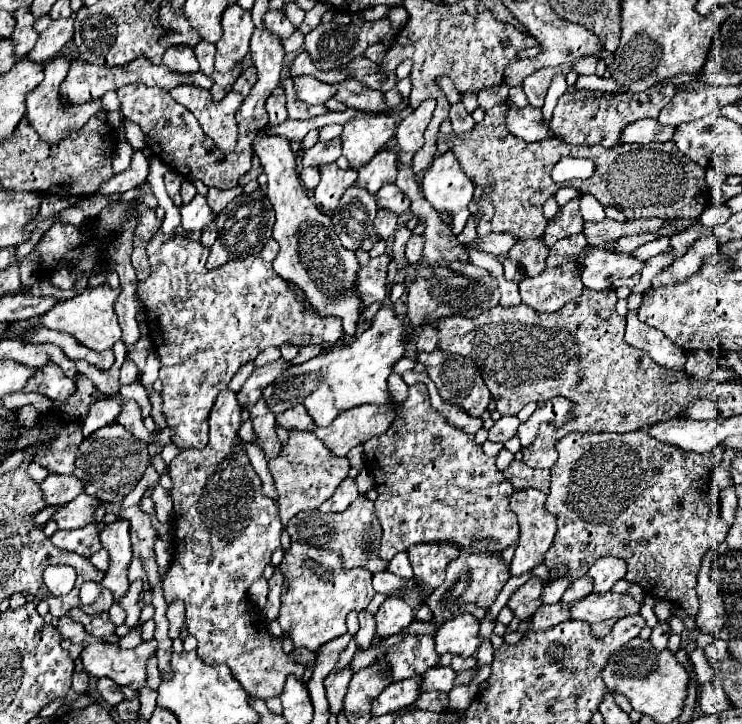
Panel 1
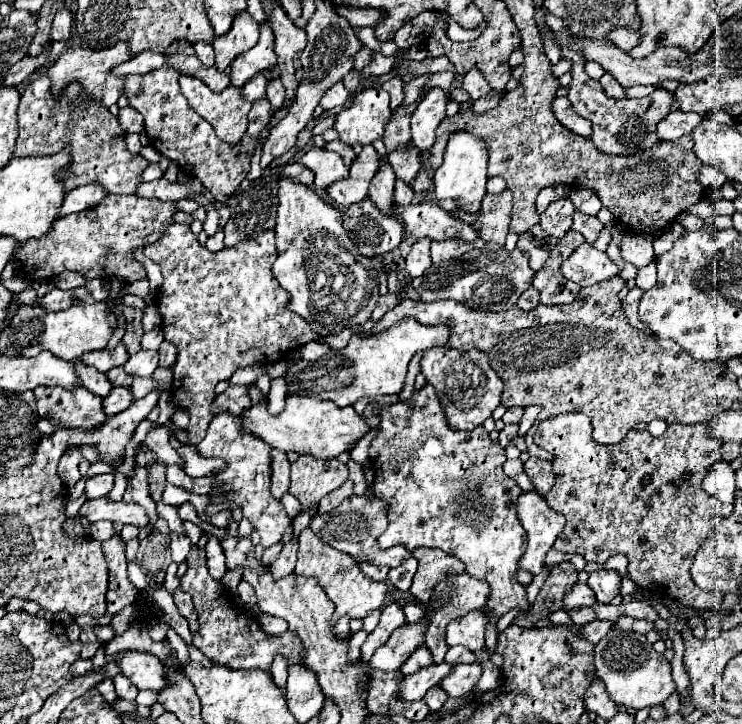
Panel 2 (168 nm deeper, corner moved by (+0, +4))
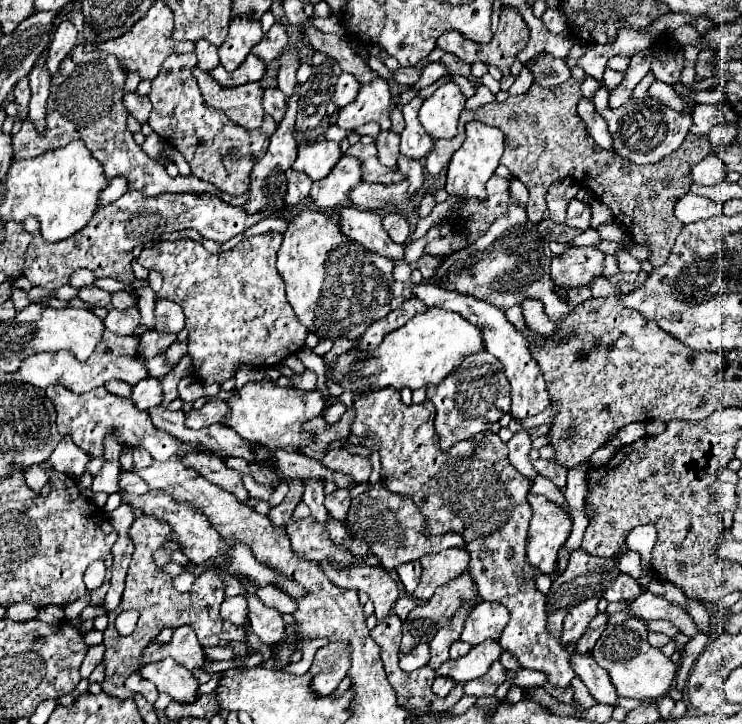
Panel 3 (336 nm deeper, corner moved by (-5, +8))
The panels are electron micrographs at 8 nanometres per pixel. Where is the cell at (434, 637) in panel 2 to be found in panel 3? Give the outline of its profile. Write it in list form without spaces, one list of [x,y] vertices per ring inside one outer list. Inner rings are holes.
[[[466,603],[460,611],[458,611],[458,615],[446,625],[446,627],[442,627],[438,633],[436,633],[436,637],[432,639],[432,643],[430,643],[430,663],[428,663],[428,667],[430,669],[440,669],[440,665],[444,663],[444,661],[448,661],[448,649],[450,649],[450,645],[454,643],[454,641],[458,641],[458,637],[460,637],[460,633],[462,633],[462,625],[464,625],[464,619],[468,617],[468,613],[472,611],[472,607],[474,607],[474,603]]]

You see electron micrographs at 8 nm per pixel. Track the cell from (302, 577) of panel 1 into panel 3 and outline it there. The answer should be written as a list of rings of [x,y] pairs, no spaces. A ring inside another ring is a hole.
[[[322,561],[320,567],[334,583],[338,583],[338,587],[366,591],[376,607],[374,613],[378,621],[390,615],[396,599],[400,597],[396,581],[384,567],[358,567],[348,571],[346,569],[336,571],[328,561]]]

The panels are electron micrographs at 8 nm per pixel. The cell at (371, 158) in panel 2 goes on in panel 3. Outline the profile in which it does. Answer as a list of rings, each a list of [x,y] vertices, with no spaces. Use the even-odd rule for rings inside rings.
[[[342,157],[326,179],[314,181],[310,199],[320,211],[330,211],[348,201],[348,191],[362,181],[362,165],[354,157]]]

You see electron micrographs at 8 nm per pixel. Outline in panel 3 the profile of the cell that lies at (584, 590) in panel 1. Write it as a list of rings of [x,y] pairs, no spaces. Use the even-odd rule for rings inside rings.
[[[588,599],[584,603],[580,603],[578,607],[572,607],[564,619],[564,627],[562,627],[562,647],[570,647],[574,643],[578,643],[578,639],[586,633],[590,621],[596,617],[598,609],[598,599]]]

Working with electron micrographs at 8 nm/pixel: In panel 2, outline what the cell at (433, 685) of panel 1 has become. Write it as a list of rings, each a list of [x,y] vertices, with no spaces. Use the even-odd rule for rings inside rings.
[[[477,663],[471,665],[453,665],[451,673],[441,679],[439,687],[445,689],[449,697],[461,697],[473,689],[473,685],[481,677],[481,667]]]

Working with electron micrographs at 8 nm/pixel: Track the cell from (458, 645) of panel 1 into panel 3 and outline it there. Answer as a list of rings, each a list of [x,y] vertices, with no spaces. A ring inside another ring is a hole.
[[[480,601],[474,607],[474,611],[470,611],[470,615],[466,617],[460,639],[470,645],[478,645],[486,639],[498,639],[498,635],[502,635],[504,627],[506,627],[508,619],[510,619],[510,615],[508,615],[506,607],[502,607],[498,603]]]

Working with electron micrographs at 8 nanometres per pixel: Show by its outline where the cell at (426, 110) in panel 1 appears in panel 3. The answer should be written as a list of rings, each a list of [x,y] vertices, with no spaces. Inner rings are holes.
[[[452,81],[440,85],[420,109],[420,123],[434,139],[452,139],[458,135],[458,117],[466,97]]]

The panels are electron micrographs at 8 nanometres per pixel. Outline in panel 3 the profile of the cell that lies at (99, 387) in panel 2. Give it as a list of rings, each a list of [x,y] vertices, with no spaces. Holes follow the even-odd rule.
[[[108,381],[104,387],[112,395],[118,395],[118,397],[130,397],[130,391],[132,391],[132,387],[128,383],[122,383],[122,381]]]

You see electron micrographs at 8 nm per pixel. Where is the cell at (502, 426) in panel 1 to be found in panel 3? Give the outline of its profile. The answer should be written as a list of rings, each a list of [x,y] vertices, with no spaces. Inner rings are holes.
[[[520,431],[520,433],[514,433],[514,437],[508,441],[508,449],[510,449],[510,463],[530,481],[534,483],[534,475],[538,475],[532,467],[532,461],[530,461],[530,449],[532,449],[532,439],[526,431]]]

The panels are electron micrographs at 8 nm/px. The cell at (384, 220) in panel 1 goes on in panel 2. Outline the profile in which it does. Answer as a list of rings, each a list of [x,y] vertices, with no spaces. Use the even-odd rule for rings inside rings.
[[[387,159],[381,161],[381,169],[371,181],[369,189],[369,199],[375,203],[375,207],[383,215],[391,215],[391,205],[393,205],[393,185],[395,185],[395,175]]]

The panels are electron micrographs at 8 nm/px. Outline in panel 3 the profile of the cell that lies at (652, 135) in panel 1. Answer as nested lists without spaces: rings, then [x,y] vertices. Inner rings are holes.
[[[696,105],[692,111],[692,119],[694,119],[694,125],[692,125],[690,133],[694,133],[694,135],[704,135],[704,133],[710,135],[716,125],[726,121],[722,117],[722,113],[718,111],[718,107],[714,107],[714,105]]]

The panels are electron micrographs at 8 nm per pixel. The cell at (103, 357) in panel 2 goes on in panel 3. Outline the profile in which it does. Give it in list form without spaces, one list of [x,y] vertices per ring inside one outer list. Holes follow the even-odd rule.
[[[148,331],[144,335],[140,335],[140,351],[142,355],[146,355],[146,359],[150,357],[156,357],[156,355],[162,355],[166,353],[166,349],[178,339],[178,335],[174,333],[160,333],[160,331]]]

